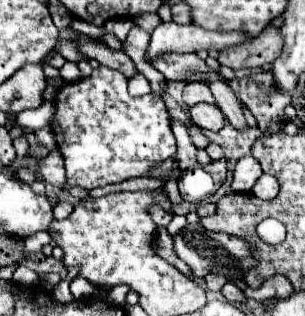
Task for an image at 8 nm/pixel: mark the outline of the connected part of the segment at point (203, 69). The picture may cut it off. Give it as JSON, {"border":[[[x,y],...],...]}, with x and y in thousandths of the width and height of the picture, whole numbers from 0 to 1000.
{"border":[[[623,171],[623,177],[525,177],[498,203],[505,203],[511,222],[525,222],[538,234],[544,253],[630,259],[630,253],[662,253],[669,234],[708,234],[715,247],[741,253],[728,234],[715,234],[708,222],[695,222],[643,171]]]}

